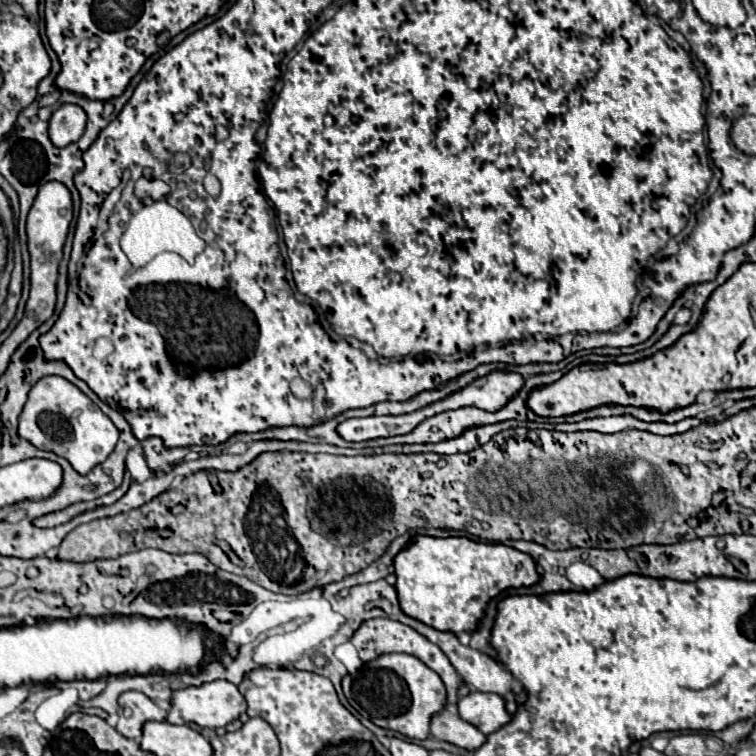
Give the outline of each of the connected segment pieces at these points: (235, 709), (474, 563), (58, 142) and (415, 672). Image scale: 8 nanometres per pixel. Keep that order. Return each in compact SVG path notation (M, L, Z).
M217 679L211 683L203 683L199 687L189 685L185 689L177 689L171 695L171 709L167 713L167 721L173 725L187 725L197 723L199 727L225 727L229 721L237 719L247 709L245 697L239 693L237 685L229 683L227 679Z
M415 535L411 539L411 545L407 545L407 549L401 549L395 555L393 567L395 567L395 577L397 577L395 591L397 591L399 607L403 609L403 613L439 631L451 631L451 633L459 633L459 631L471 633L477 627L477 621L483 617L483 611L489 599L499 595L501 591L509 587L513 589L529 587L539 581L539 575L535 571L535 561L527 553L501 545L501 543L483 543L469 537L441 539L441 537Z
M61 105L50 118L49 138L56 147L65 147L79 140L86 123L87 115L79 105Z
M387 653L365 663L355 675L345 675L343 695L347 697L349 705L365 719L383 729L399 731L409 739L431 737L429 721L445 707L447 701L447 693L443 689L443 681L439 681L439 675L431 673L423 661L407 653Z

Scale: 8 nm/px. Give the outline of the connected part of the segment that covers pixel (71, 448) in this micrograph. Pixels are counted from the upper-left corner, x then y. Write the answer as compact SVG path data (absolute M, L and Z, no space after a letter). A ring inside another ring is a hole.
M47 375L31 387L23 413L19 415L19 437L39 449L65 457L75 471L85 475L109 457L119 441L119 431L79 387L59 375Z

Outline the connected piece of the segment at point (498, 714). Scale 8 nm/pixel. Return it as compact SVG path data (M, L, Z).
M471 691L459 699L459 715L467 723L475 725L483 735L497 731L511 719L511 715L505 711L503 699L497 693L481 691Z

